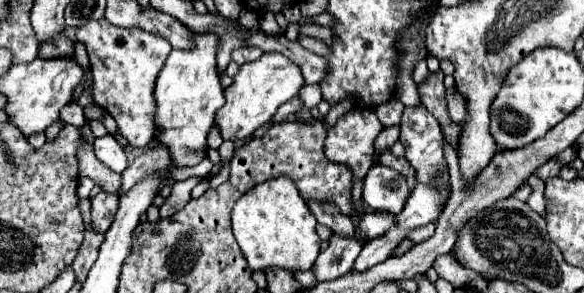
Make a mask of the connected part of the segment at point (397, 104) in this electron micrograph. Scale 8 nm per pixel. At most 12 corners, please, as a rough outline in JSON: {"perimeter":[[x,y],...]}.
{"perimeter":[[396,98],[374,110],[378,120],[398,126],[404,104]]}

